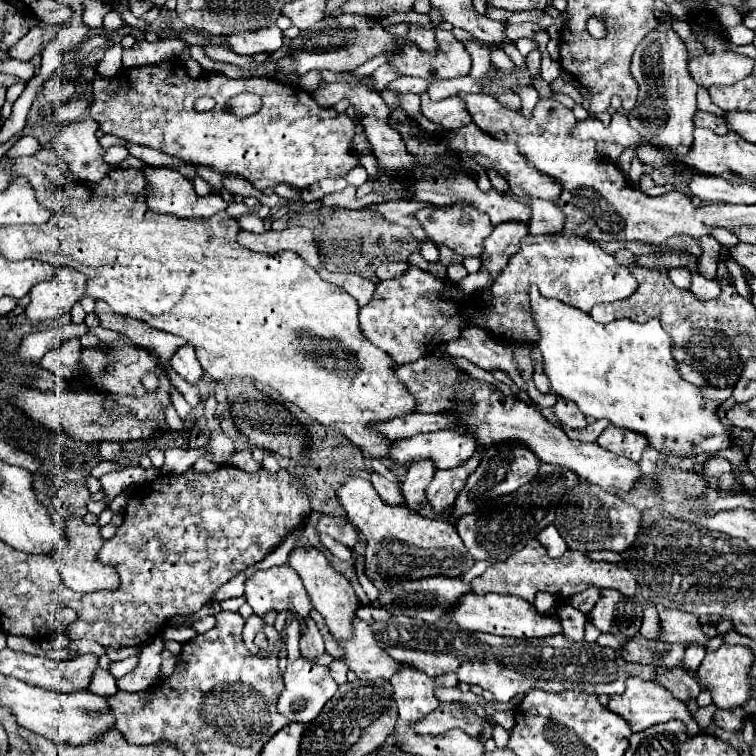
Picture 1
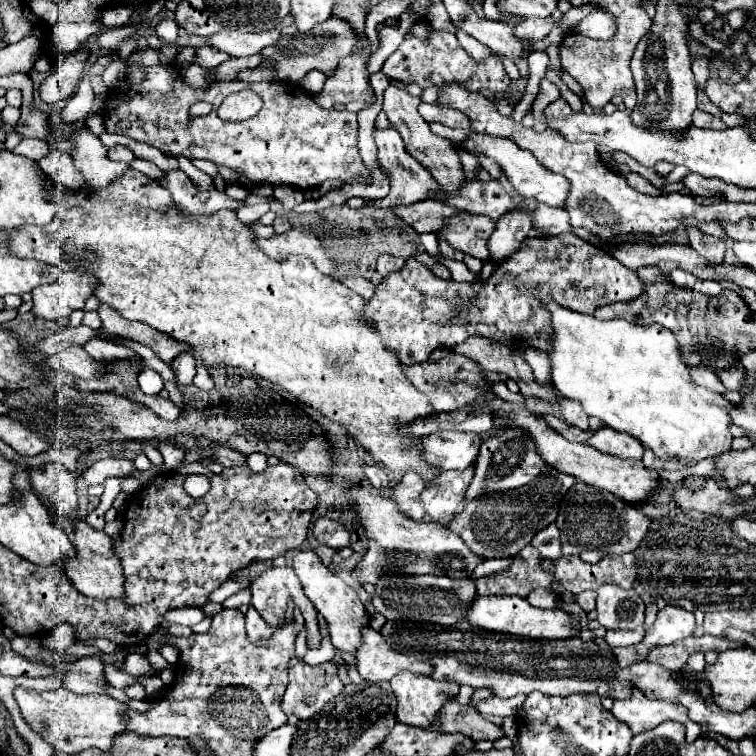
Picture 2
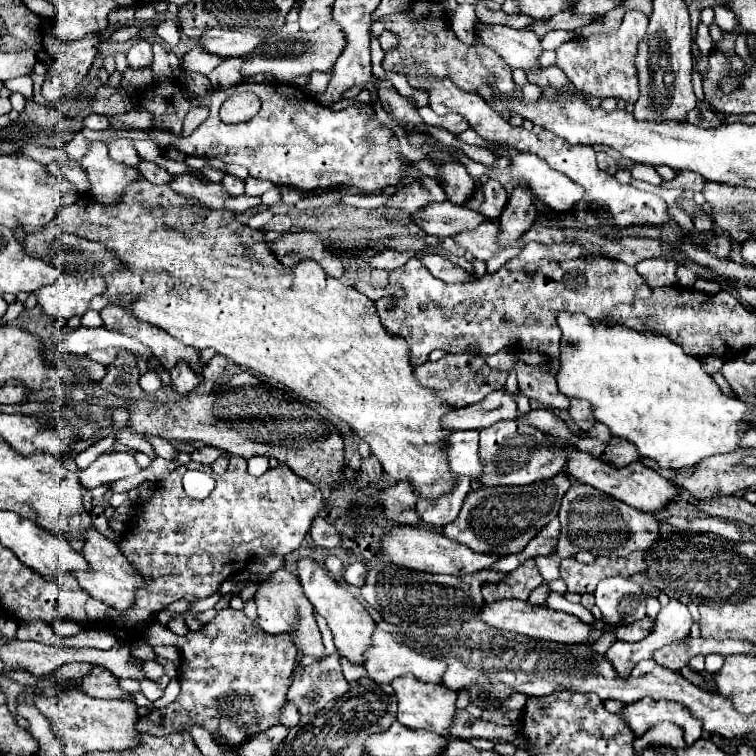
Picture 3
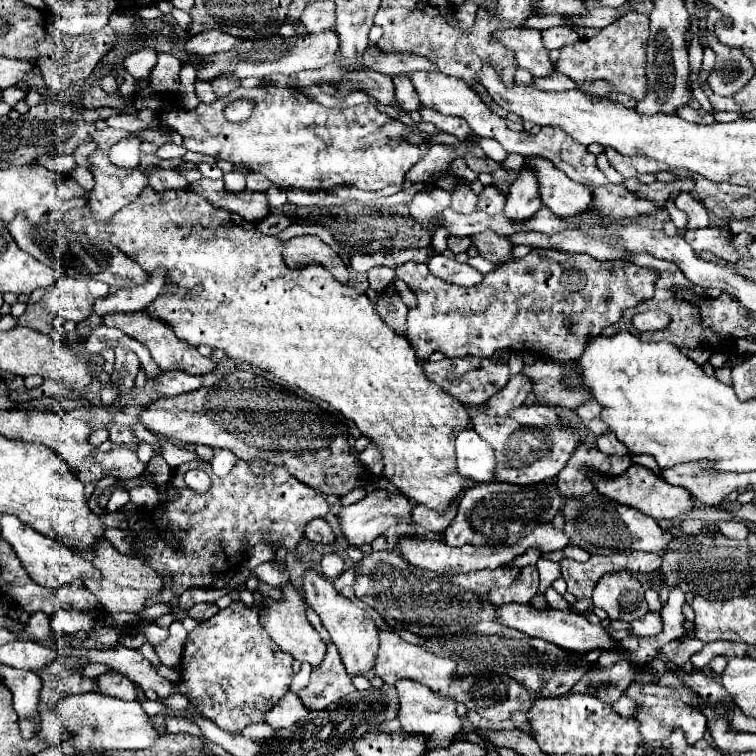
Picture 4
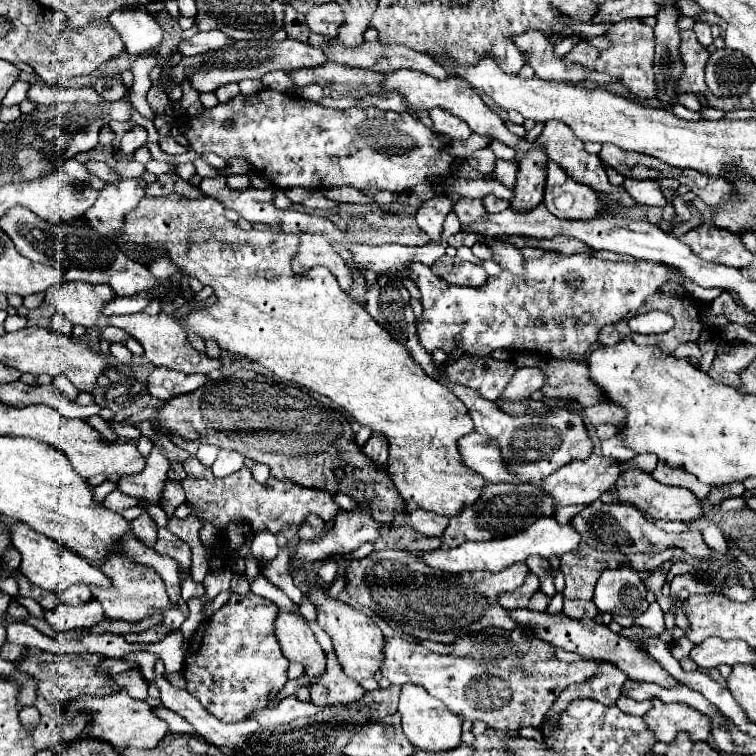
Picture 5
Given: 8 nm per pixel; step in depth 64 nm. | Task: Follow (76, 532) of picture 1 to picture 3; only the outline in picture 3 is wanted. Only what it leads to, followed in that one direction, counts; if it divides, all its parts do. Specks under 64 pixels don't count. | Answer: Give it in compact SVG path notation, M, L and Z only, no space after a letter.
M88 528L88 532L84 532L82 556L84 556L84 560L88 560L90 568L88 570L80 570L80 572L72 572L74 578L80 582L80 588L84 592L88 592L92 598L114 606L116 610L130 608L134 604L134 592L138 588L136 584L140 582L140 576L132 570L128 560L120 554L118 544L112 542L110 538L102 536L96 528Z

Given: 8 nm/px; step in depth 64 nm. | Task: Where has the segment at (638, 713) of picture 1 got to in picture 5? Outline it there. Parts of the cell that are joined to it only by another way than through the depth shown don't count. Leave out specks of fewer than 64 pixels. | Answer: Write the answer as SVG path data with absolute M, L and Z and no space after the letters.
M652 698L652 708L646 712L644 722L660 742L672 742L680 730L688 732L692 742L706 740L710 734L708 716L682 702L666 704L658 698Z

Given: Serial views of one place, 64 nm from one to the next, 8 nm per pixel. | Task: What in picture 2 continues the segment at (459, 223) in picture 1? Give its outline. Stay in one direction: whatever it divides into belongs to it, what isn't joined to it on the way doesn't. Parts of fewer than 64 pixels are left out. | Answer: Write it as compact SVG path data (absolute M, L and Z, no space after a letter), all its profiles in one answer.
M460 212L444 224L440 240L446 240L454 250L476 256L480 260L488 258L486 240L494 232L494 222L488 216L476 216L470 212Z

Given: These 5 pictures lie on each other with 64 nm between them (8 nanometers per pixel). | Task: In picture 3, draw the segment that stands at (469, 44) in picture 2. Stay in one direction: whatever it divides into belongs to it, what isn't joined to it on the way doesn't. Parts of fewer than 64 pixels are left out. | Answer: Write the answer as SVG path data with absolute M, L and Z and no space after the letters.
M460 4L456 8L456 12L452 14L452 30L460 38L460 42L476 44L476 40L472 36L474 20L476 20L476 14L474 14L474 6L472 4Z

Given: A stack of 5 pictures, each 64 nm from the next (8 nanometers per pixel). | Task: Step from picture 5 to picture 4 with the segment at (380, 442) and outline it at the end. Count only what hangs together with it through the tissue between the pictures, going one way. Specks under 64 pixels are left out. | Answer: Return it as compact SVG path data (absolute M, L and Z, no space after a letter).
M370 444L370 446L358 456L358 462L366 468L366 472L368 472L370 476L382 476L384 464L382 464L380 450L378 450L374 444Z

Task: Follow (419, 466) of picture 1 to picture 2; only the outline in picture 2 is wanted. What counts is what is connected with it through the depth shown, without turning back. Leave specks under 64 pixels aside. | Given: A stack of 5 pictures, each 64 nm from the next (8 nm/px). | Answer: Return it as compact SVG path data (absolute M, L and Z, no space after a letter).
M406 472L400 484L394 486L392 500L396 502L398 510L412 520L424 520L424 510L420 504L420 494L424 490L424 480L416 476L416 472Z

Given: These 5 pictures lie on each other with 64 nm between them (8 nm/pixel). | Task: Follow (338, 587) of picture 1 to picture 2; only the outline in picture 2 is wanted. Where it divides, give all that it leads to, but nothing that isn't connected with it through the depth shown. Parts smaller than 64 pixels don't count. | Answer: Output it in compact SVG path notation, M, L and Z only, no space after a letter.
M304 548L304 550L296 552L296 556L292 558L292 568L296 570L296 574L298 574L300 582L302 582L302 588L306 592L306 596L310 598L310 602L314 604L314 608L318 610L318 614L322 614L326 618L328 628L330 628L332 644L336 648L340 648L340 650L354 652L360 646L360 628L368 624L368 612L362 606L358 594L340 576L336 576L318 558L318 554L314 550L310 550L310 548Z

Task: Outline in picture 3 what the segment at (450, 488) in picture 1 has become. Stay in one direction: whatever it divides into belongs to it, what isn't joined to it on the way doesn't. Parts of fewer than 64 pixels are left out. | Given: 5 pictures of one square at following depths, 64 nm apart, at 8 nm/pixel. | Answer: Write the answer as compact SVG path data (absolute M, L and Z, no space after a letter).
M456 476L456 488L452 492L446 492L444 496L438 496L436 500L422 500L422 504L416 506L418 516L426 524L432 524L436 528L450 524L458 516L464 498L470 492L470 482L472 478L468 476Z

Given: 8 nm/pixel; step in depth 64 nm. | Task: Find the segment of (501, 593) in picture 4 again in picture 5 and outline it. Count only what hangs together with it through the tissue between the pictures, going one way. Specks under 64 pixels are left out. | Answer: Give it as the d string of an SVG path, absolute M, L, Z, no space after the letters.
M528 572L522 586L518 586L512 592L502 592L498 596L498 604L502 604L502 608L524 608L534 592L536 592L536 574Z

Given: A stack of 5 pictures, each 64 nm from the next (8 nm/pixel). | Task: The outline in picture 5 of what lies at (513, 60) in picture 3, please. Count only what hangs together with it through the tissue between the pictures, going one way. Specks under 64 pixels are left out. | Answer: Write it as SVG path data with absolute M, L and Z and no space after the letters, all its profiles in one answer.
M524 32L524 36L512 36L512 40L516 40L516 46L524 52L524 56L528 56L526 64L532 66L536 76L540 76L542 80L614 82L608 74L588 72L588 70L582 70L578 66L572 70L566 70L562 60L558 56L554 56L554 48L542 32Z

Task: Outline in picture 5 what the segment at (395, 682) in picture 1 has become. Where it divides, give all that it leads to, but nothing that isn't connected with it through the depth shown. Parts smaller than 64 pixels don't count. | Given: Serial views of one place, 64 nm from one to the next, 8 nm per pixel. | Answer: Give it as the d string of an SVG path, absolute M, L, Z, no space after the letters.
M404 684L402 694L400 694L400 706L398 714L402 716L402 730L406 738L420 750L424 752L440 752L440 750L450 750L460 744L460 734L462 734L462 720L440 700L434 696L428 696L424 688L416 684Z

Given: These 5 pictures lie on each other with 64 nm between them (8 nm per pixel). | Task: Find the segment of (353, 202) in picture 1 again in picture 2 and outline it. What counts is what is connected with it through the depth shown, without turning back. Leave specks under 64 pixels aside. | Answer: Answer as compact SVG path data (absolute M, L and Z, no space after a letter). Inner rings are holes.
M364 50L340 60L338 70L326 80L324 88L318 94L314 94L314 100L322 108L332 108L334 104L347 104L351 100L372 106L376 102L376 96L368 82L370 74L366 72L366 60L368 52ZM374 128L374 142L378 146L378 162L384 170L384 174L388 176L390 180L390 194L386 198L380 198L377 200L371 200L365 203L365 207L375 208L388 208L388 206L394 206L394 204L412 204L412 202L418 202L418 200L428 200L432 190L436 192L436 180L432 178L432 174L422 166L418 164L404 148L404 142L400 138L400 134L396 130L384 130L384 128Z

